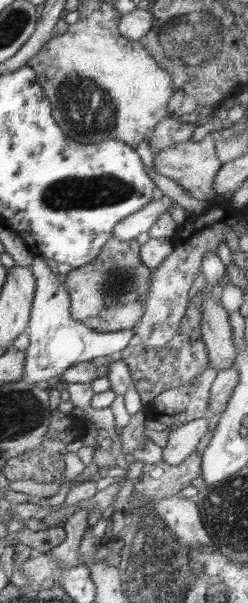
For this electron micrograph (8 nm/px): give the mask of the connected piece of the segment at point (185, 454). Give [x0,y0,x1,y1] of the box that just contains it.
[162,418,209,465]

